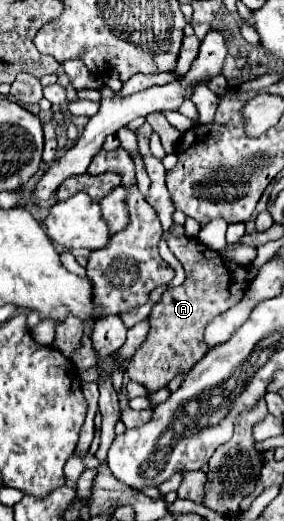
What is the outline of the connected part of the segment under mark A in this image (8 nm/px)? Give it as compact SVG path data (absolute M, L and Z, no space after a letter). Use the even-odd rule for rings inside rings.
M134 119L128 129L136 135L138 151L140 151L140 157L144 161L146 173L150 177L150 191L148 191L148 195L144 199L148 199L148 203L156 209L156 213L160 217L160 223L164 227L164 239L168 243L168 247L178 247L176 257L178 257L178 261L182 263L182 267L186 271L186 281L176 289L164 291L160 301L152 307L148 337L138 347L138 351L134 353L134 357L130 359L130 363L126 367L126 373L128 373L128 377L132 381L144 383L148 387L148 391L154 393L154 391L166 387L176 375L186 375L204 357L204 353L208 351L208 345L204 345L204 329L206 329L206 325L216 315L224 313L226 309L230 309L234 303L238 303L244 297L244 293L250 287L250 283L254 281L258 269L252 267L252 263L238 265L236 261L232 261L226 255L226 249L222 249L222 255L220 255L216 251L202 249L206 245L202 245L198 239L176 237L176 235L170 233L172 231L172 213L176 209L174 209L174 203L170 199L168 189L164 187L164 171L166 169L160 163L160 159L156 159L150 153L148 137L138 135L138 127L142 123L144 121ZM234 283L240 283L240 293L230 293Z

